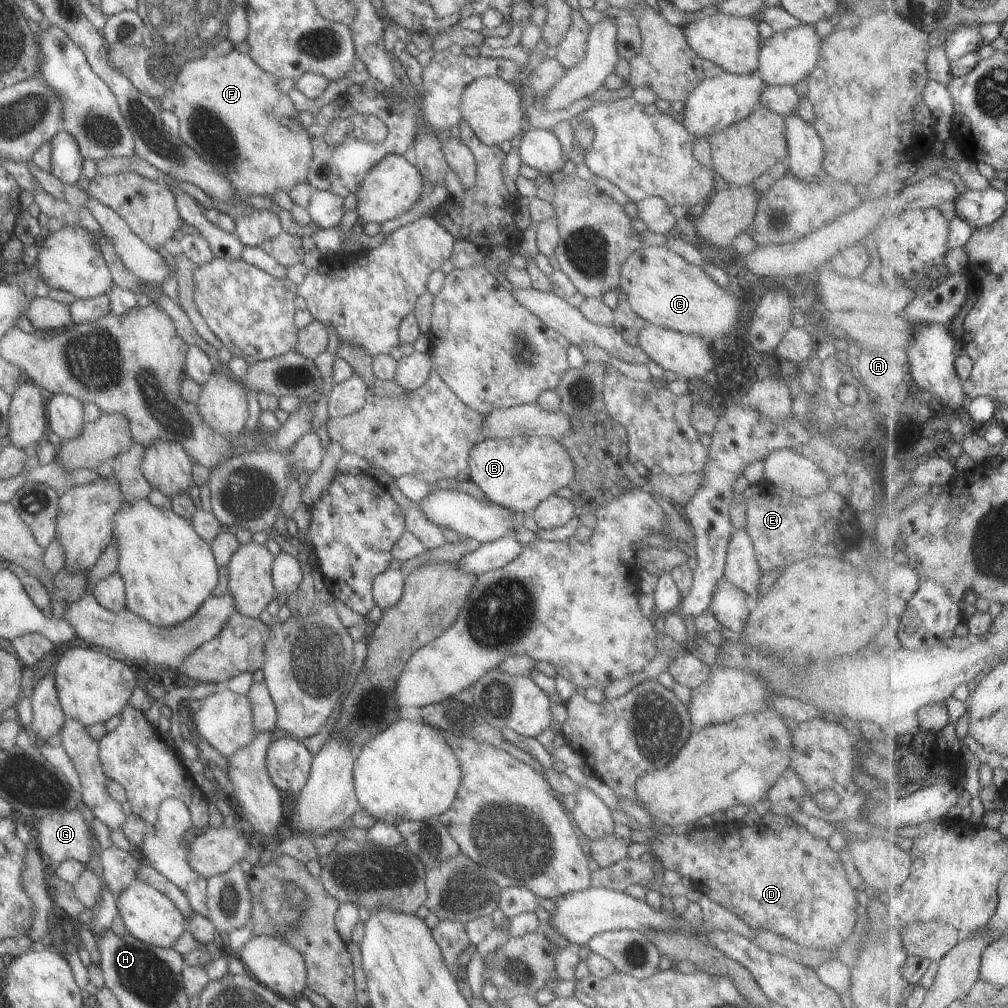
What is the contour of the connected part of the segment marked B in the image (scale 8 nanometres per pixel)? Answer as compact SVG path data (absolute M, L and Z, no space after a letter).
M541 436L483 438L469 448L467 465L469 480L481 490L486 500L523 516L533 511L547 496L568 487L575 472L573 458L561 442Z

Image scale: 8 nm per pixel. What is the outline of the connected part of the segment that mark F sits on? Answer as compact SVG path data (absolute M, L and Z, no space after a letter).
M229 50L217 57L189 56L176 72L171 88L159 96L160 109L169 111L177 118L177 137L191 148L199 160L209 162L231 184L237 197L269 196L281 189L286 194L297 184L306 182L312 142L297 120L297 110L287 94L276 86L278 79L261 70L248 54Z

